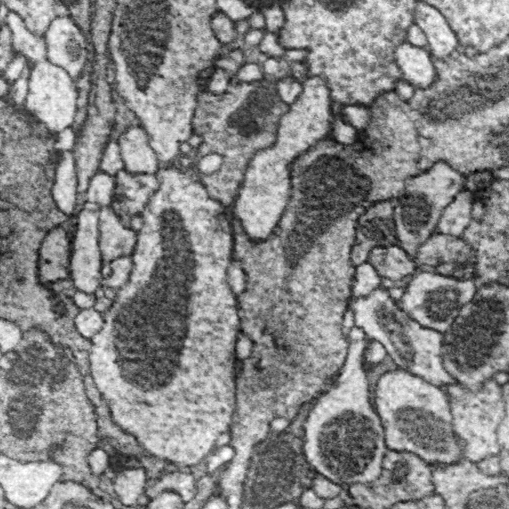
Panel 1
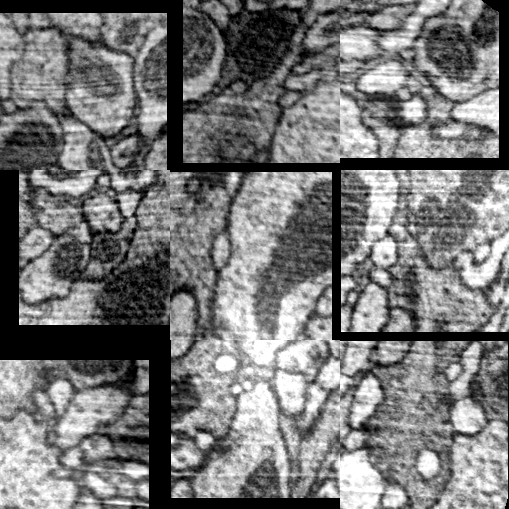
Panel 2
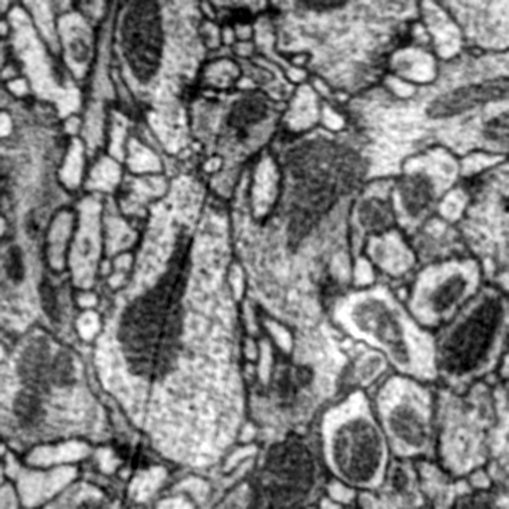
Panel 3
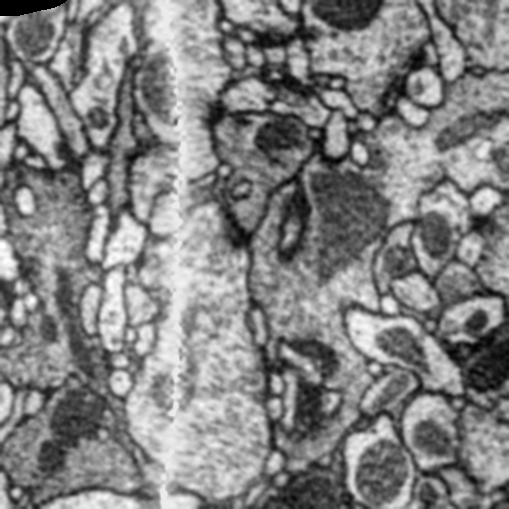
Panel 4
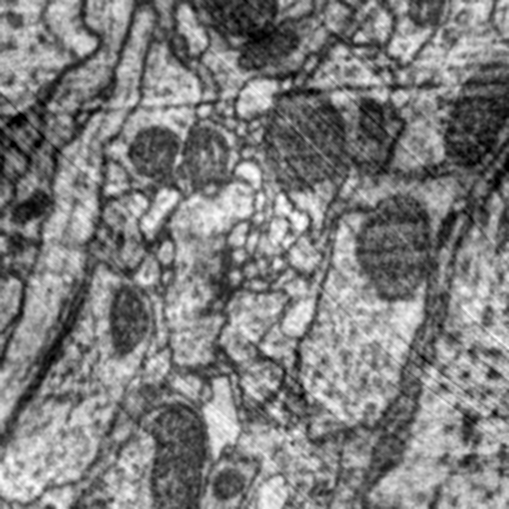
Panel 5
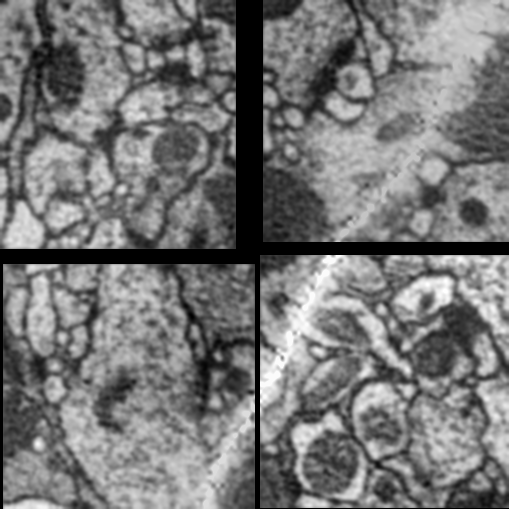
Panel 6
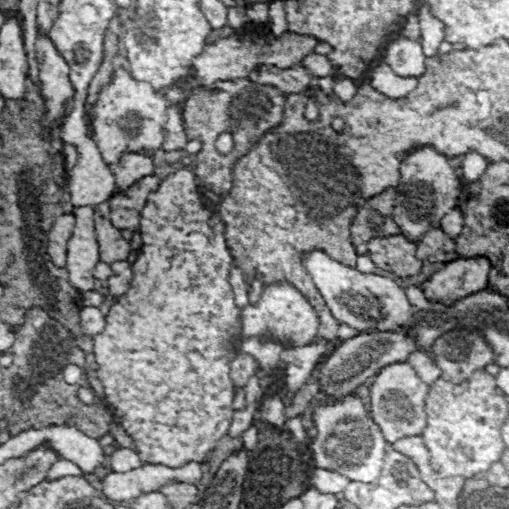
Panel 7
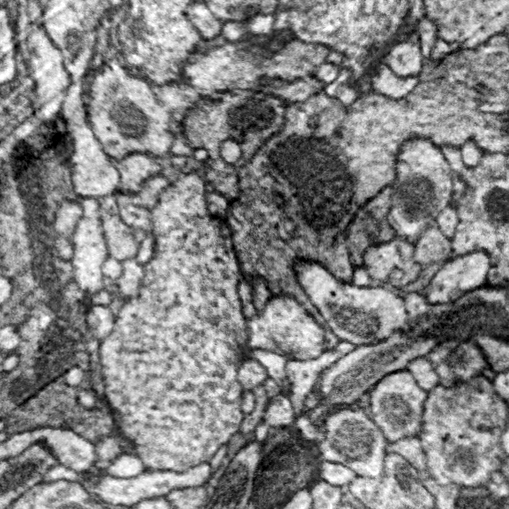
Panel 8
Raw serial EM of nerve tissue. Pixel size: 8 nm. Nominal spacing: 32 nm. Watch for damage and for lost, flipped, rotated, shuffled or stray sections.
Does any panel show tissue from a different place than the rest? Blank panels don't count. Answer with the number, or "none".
5

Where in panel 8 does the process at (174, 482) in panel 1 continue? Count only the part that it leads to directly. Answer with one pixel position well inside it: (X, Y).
(188, 501)

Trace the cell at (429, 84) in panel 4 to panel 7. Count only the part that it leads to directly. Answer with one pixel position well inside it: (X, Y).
(406, 57)

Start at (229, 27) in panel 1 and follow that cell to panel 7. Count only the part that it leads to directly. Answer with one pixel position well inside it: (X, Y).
(216, 12)

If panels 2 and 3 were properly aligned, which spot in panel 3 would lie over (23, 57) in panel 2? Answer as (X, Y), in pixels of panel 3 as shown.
(484, 436)

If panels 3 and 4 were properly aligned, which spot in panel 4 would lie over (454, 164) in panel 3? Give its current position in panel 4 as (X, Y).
(465, 204)

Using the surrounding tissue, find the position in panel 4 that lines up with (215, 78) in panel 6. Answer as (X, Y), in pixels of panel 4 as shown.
(317, 77)

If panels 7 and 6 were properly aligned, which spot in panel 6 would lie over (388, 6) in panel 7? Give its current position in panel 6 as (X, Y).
(332, 30)

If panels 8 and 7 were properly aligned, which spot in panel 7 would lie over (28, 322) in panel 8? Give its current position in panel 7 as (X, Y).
(22, 321)

